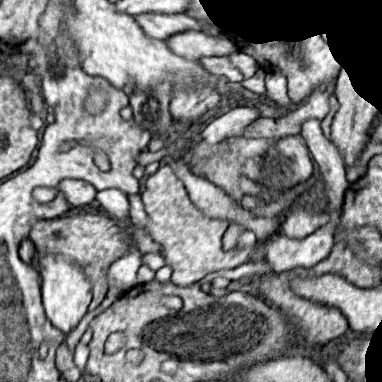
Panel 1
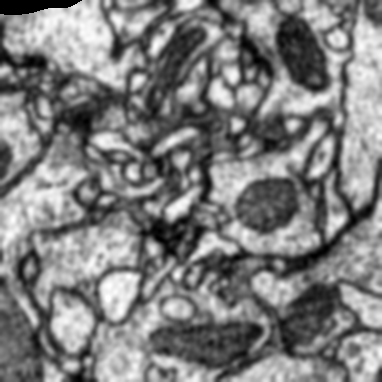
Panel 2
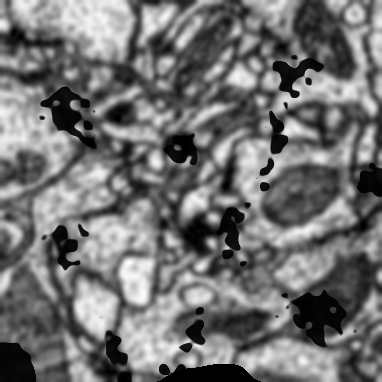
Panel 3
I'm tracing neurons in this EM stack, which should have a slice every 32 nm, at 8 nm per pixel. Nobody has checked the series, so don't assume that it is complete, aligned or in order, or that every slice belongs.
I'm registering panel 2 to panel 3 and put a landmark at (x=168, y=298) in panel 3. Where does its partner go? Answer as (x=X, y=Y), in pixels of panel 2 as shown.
(x=145, y=311)

